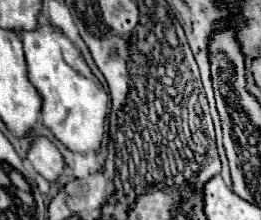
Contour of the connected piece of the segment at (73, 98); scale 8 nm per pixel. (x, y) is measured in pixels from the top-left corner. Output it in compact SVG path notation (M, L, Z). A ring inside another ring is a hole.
M44 23L38 25L38 29L34 31L20 31L20 39L24 43L28 79L42 97L42 123L70 151L88 151L88 149L98 151L108 113L108 95L102 83L94 75L90 79L80 75L66 63L60 45L68 43L66 41L68 37L58 27Z

